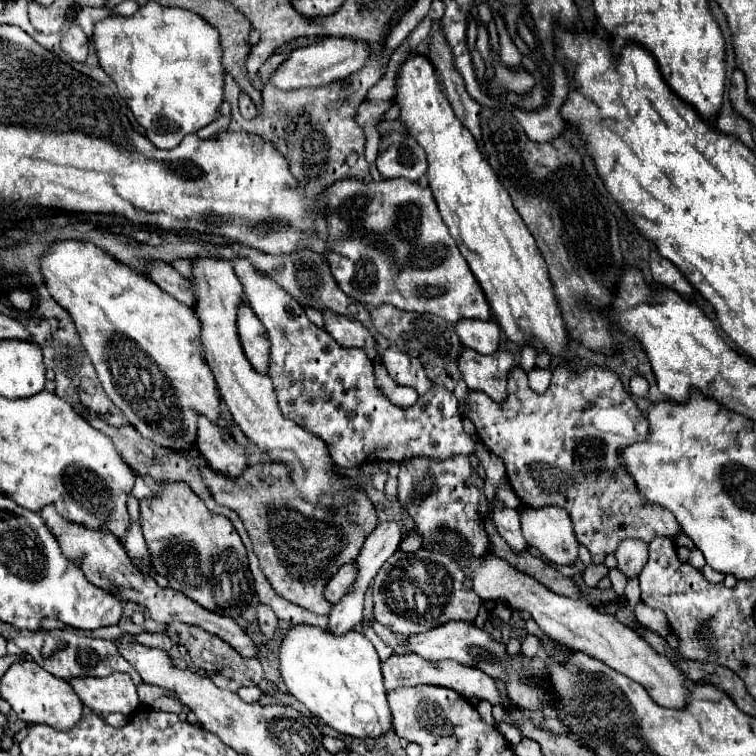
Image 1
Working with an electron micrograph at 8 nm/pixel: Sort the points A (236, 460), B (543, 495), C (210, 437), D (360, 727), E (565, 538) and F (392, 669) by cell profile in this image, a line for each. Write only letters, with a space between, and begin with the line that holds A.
A C
B
D
E
F

